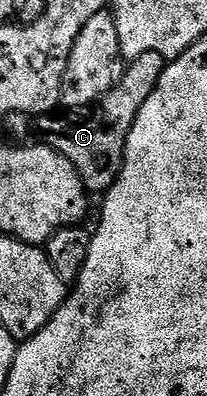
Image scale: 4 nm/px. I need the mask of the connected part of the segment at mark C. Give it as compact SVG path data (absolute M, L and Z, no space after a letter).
M141 53L141 57L126 64L118 85L98 101L63 113L67 115L52 113L38 116L34 120L34 130L39 130L39 135L43 138L40 140L57 153L61 153L75 166L88 192L105 193L117 181L123 168L129 133L133 129L139 110L145 105L145 101L149 101L149 93L157 89L161 73L167 64L168 60L161 53Z

